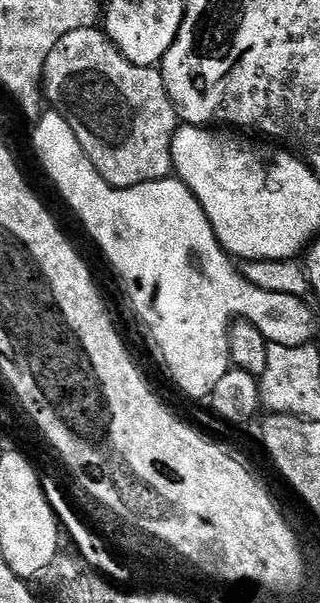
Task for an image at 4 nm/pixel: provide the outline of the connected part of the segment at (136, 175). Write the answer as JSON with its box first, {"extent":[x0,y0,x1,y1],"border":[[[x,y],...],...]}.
{"extent":[42,29,176,187],"border":[[[76,29],[56,41],[44,65],[42,93],[45,102],[68,121],[72,133],[76,133],[76,141],[80,141],[84,153],[109,187],[135,187],[171,174],[168,132],[175,126],[176,112],[162,86],[161,74],[154,67],[137,67],[128,61],[101,30]]]}

